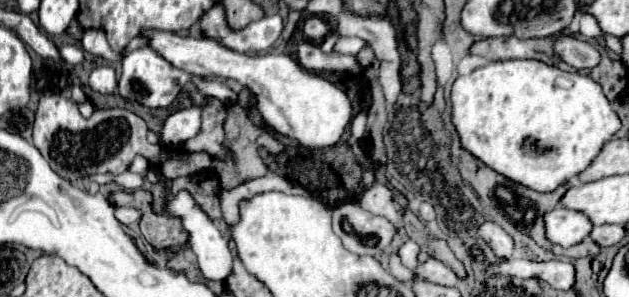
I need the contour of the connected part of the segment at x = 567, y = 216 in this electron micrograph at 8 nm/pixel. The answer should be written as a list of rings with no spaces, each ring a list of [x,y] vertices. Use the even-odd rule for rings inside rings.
[[[555,207],[545,215],[547,239],[561,247],[573,247],[575,243],[581,243],[585,237],[589,237],[591,229],[593,223],[579,211]]]

